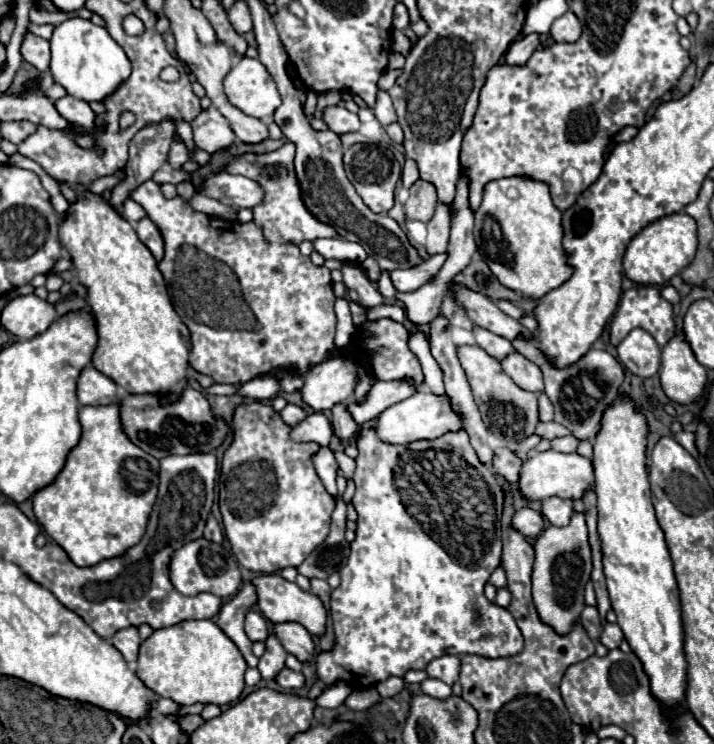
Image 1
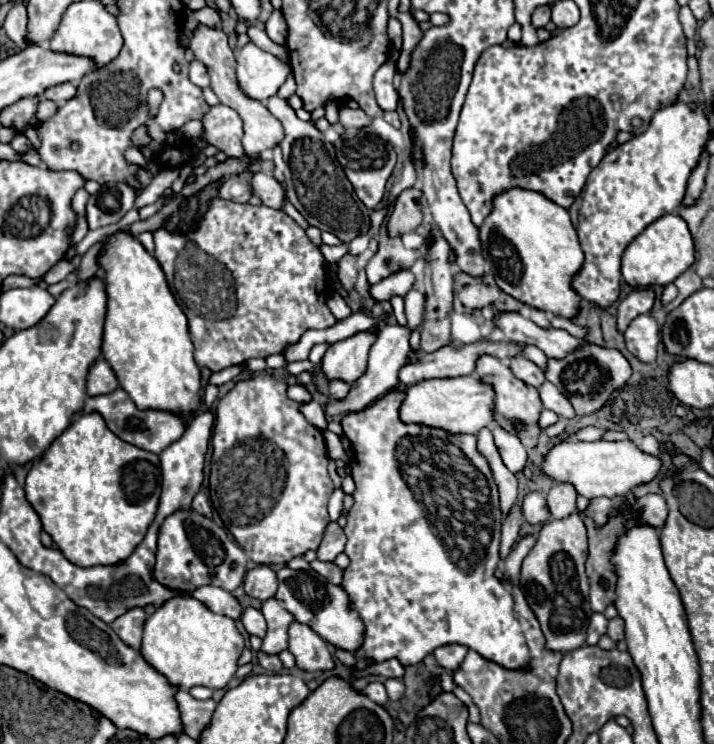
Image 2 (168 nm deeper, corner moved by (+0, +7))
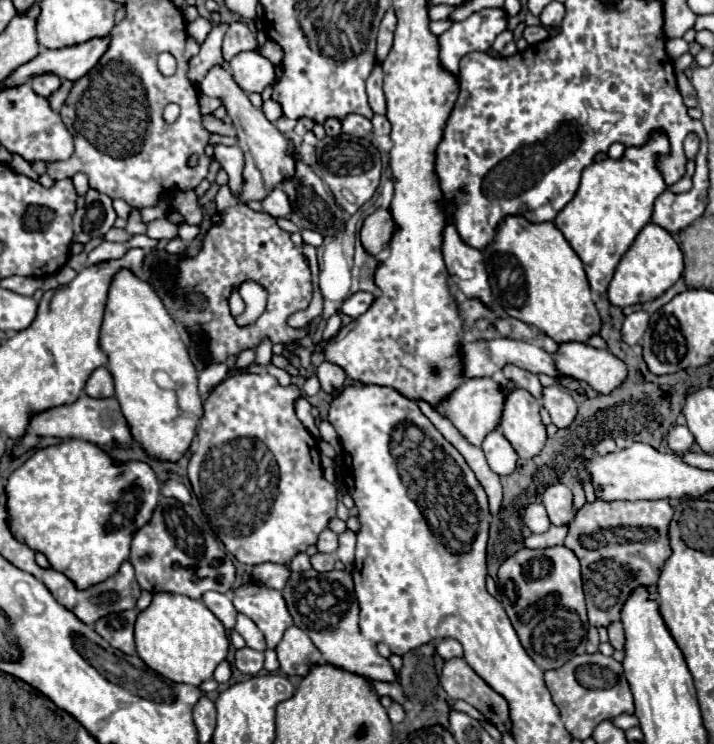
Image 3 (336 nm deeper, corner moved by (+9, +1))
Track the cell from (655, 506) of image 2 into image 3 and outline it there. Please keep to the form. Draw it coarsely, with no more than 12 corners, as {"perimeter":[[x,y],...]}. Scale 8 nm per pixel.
{"perimeter":[[670,501],[584,503],[564,545],[588,619],[620,621],[636,587],[656,599],[672,553]]}

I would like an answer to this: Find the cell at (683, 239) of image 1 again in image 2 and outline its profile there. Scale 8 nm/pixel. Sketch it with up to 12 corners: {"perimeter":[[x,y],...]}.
{"perimeter":[[677,213],[645,227],[623,253],[631,287],[669,285],[695,261]]}

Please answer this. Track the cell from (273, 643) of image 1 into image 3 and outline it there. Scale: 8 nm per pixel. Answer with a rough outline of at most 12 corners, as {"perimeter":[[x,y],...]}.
{"perimeter":[[258,581],[234,587],[238,613],[270,649],[294,625],[282,591]]}

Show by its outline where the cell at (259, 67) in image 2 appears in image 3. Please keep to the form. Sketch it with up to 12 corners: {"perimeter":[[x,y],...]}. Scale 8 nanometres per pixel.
{"perimeter":[[258,51],[230,61],[244,93],[262,93],[274,83],[274,65]]}

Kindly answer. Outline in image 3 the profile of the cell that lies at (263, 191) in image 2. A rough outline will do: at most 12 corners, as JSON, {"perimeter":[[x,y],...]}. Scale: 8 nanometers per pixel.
{"perimeter":[[276,187],[264,201],[272,217],[292,219],[292,207],[282,187]]}

